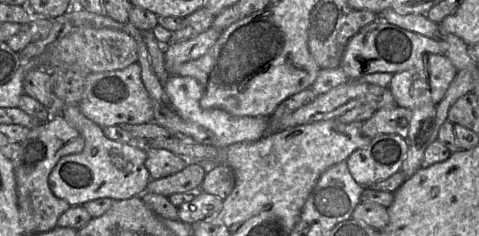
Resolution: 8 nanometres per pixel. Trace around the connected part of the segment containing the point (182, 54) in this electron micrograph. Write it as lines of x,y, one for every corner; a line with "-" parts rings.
210,27
193,39
163,45
165,51
165,67
169,75
173,75
173,69
180,64
196,60
206,54
220,35
221,32

